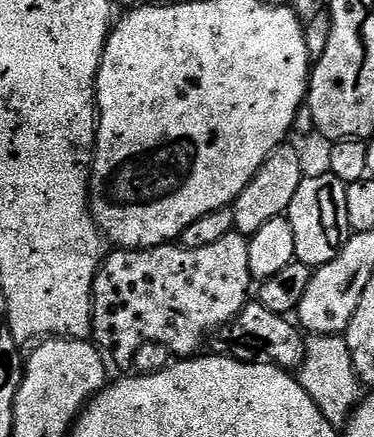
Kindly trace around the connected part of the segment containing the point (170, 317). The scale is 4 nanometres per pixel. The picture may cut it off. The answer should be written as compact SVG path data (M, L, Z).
M232 230L213 245L204 245L204 249L167 245L145 247L143 251L111 250L102 260L92 289L90 329L93 342L105 352L111 364L129 364L136 349L145 343L164 345L174 357L193 357L199 354L203 350L202 342L205 339L207 342L211 333L229 325L246 308L246 294L252 286L248 269L249 244L247 236Z

